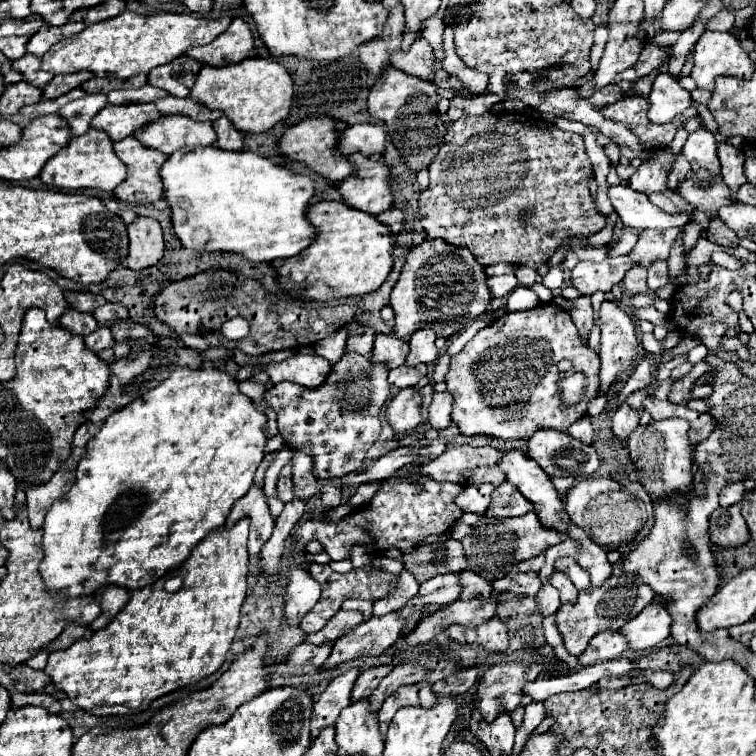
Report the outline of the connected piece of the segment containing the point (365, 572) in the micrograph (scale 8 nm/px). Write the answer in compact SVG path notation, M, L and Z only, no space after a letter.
M312 562L309 564L309 574L321 584L321 590L323 590L323 592L321 592L319 602L313 606L313 610L311 610L311 612L301 620L301 624L299 624L307 634L309 634L309 632L317 632L317 630L321 630L321 628L329 622L329 618L331 618L333 614L339 612L341 604L343 604L347 598L379 600L379 598L391 594L393 588L395 588L395 582L397 582L397 576L387 574L387 572L381 572L381 570L373 570L371 564L369 564L369 566L363 566L363 568L359 568L359 570L353 568L353 570L347 572L347 574L337 574L337 572L331 570L329 564Z

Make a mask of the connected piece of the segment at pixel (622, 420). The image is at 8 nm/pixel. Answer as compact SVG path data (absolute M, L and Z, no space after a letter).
M623 402L613 416L613 426L611 428L613 428L615 436L621 438L621 440L627 440L631 430L637 428L637 426L639 426L639 412L635 408L631 408L627 402Z

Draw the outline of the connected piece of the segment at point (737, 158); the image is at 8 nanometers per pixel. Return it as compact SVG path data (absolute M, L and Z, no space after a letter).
M723 142L723 144L717 146L717 156L721 160L721 176L723 176L723 182L735 192L741 184L747 182L747 178L743 174L745 154L743 154L743 150L731 146L729 142Z

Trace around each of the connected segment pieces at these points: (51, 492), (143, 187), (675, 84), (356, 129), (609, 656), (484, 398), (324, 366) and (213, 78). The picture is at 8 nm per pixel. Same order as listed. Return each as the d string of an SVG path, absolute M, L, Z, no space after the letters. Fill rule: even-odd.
M67 462L59 466L59 470L53 474L49 482L27 488L27 510L33 528L41 528L49 506L69 490L69 484L63 480L65 472L67 472Z
M133 136L117 142L113 148L127 166L127 180L115 190L119 200L129 204L151 204L165 196L159 172L167 154L141 146Z
M659 74L649 94L649 120L657 124L671 122L691 106L691 94L671 74Z
M355 124L343 130L339 140L341 154L349 156L353 152L363 152L367 156L379 156L385 152L387 132L381 124Z
M605 630L589 642L585 654L579 656L579 664L591 666L591 664L597 664L597 662L613 660L613 658L619 658L627 648L629 648L629 642L625 640L625 636L621 632Z
M539 304L533 310L517 312L517 314L503 314L495 322L491 322L487 328L479 330L465 348L451 358L449 372L445 376L447 390L453 394L453 422L459 426L461 434L465 436L495 436L495 438L523 438L529 440L539 428L543 430L557 430L567 432L567 428L587 414L589 402L599 394L599 356L595 350L589 348L589 344L581 338L577 326L571 320L571 314L567 310L561 310L557 304ZM559 360L571 360L572 370L568 373L560 373L557 370ZM583 372L587 376L587 388L585 398L575 406L561 406L559 398L558 382L567 374Z
M299 352L279 364L261 364L259 368L269 374L273 384L287 380L311 388L311 386L321 386L325 382L325 374L329 374L331 364L323 356Z
M245 58L237 64L225 66L205 64L197 74L191 98L211 110L221 110L237 130L261 134L289 116L293 100L293 80L287 68L271 58Z

